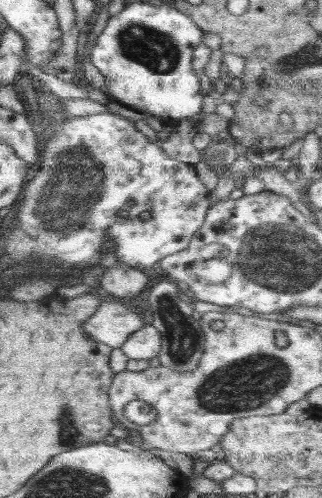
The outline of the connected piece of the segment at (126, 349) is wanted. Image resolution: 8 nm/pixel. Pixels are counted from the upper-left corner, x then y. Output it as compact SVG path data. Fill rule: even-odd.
M149 324L133 332L120 348L129 359L150 360L153 357L158 357L161 347L159 330Z

